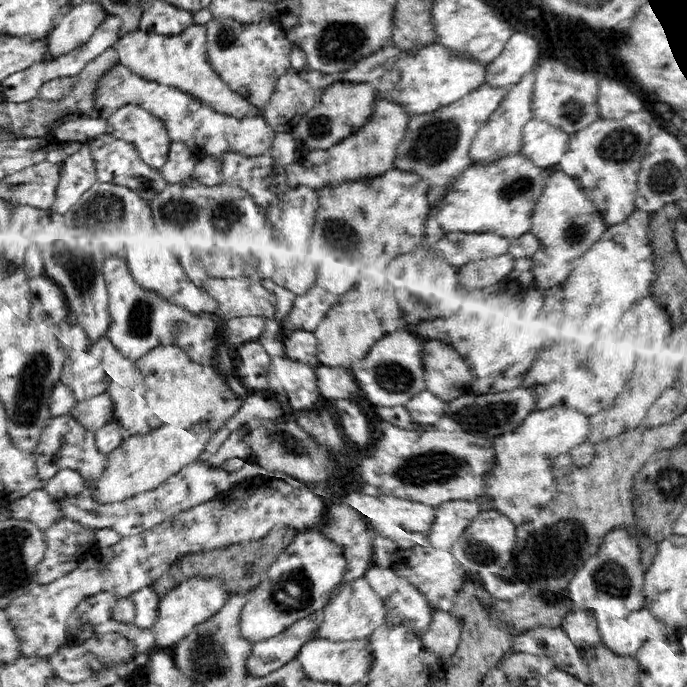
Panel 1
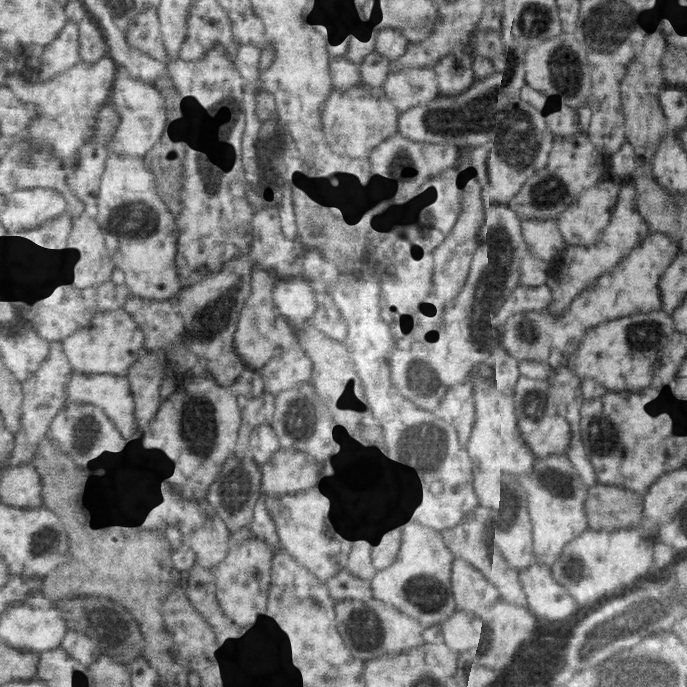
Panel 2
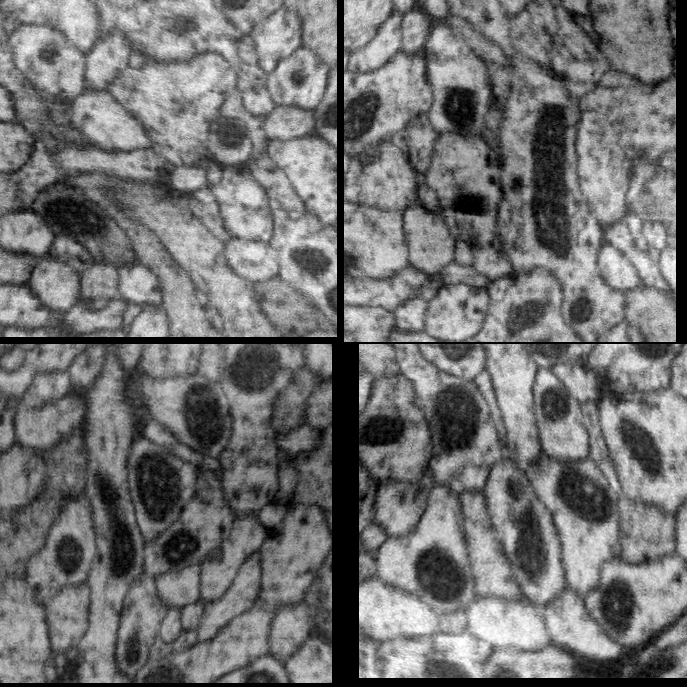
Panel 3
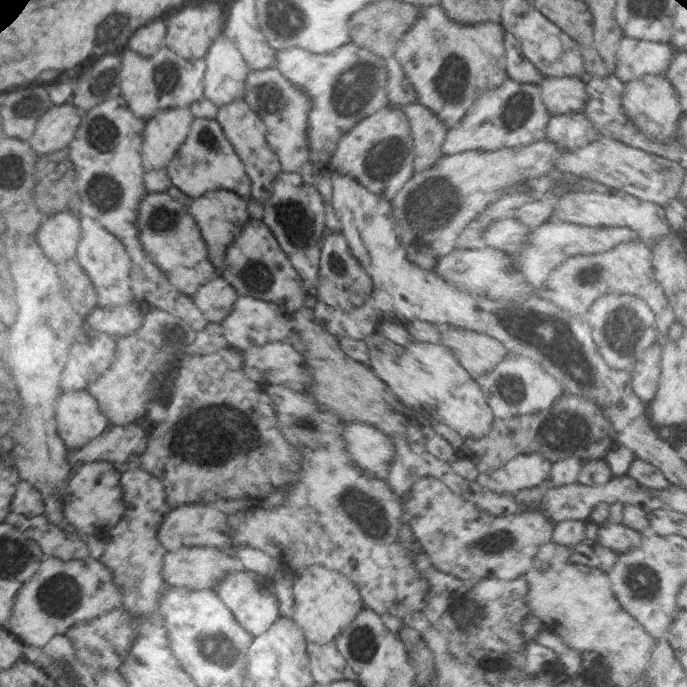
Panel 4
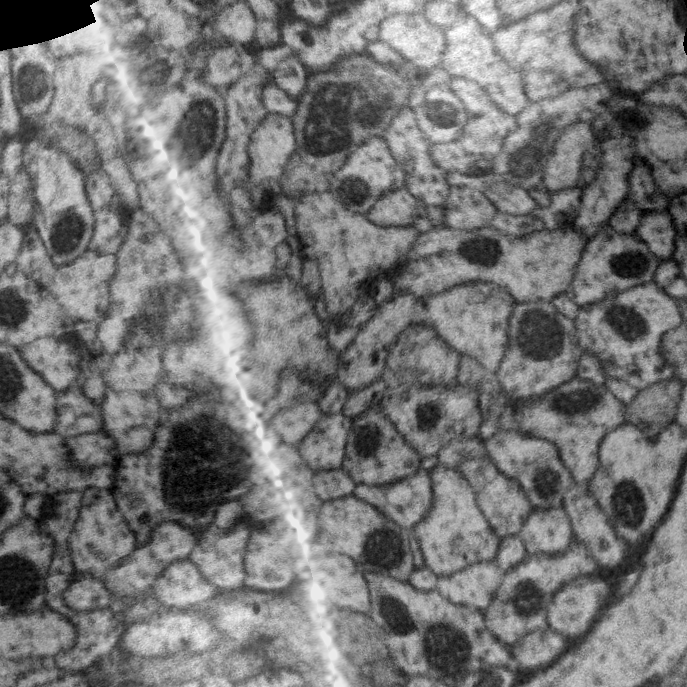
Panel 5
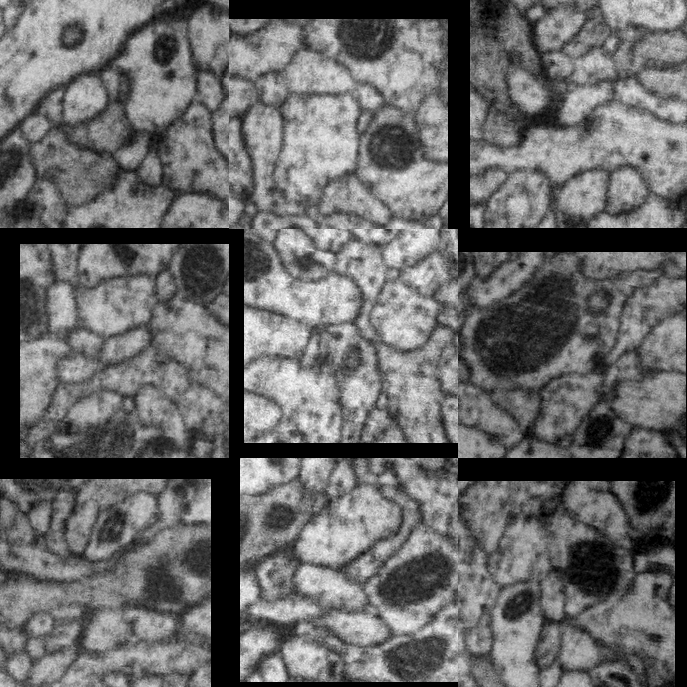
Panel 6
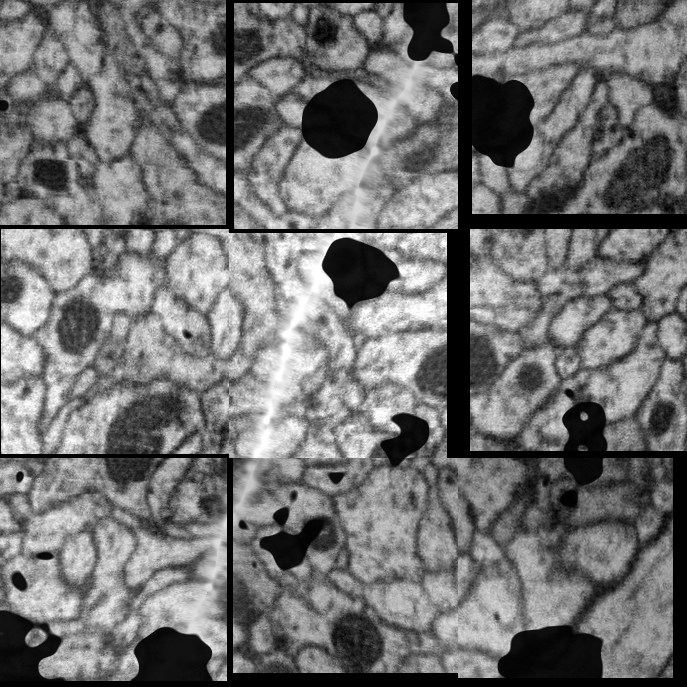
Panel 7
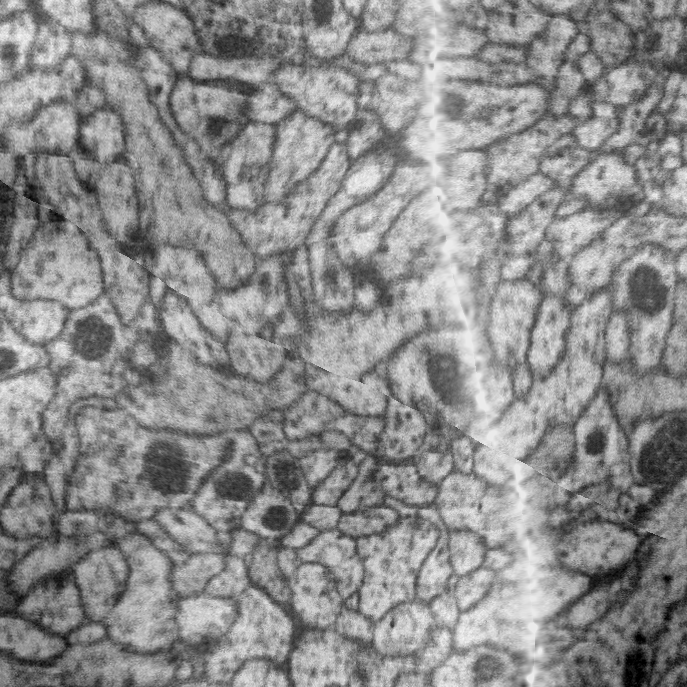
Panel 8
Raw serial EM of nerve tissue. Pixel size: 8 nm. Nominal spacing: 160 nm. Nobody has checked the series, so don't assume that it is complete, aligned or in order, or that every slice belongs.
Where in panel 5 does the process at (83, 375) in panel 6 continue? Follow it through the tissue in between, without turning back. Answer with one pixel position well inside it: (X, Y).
(642, 195)

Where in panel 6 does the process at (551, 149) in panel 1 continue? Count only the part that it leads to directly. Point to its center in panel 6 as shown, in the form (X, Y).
(234, 94)

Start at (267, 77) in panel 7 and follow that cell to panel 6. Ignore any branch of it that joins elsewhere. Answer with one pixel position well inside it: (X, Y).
(365, 627)

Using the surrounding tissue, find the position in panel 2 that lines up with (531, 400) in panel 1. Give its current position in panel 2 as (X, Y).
(241, 526)

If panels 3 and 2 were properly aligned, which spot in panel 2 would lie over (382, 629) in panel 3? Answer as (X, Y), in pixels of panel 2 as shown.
(379, 652)

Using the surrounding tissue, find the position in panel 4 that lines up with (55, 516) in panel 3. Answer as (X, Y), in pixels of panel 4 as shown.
(536, 411)

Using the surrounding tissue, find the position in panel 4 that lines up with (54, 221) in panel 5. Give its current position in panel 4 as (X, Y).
(361, 659)

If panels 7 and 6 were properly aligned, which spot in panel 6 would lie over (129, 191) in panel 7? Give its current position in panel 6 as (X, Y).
(517, 546)

